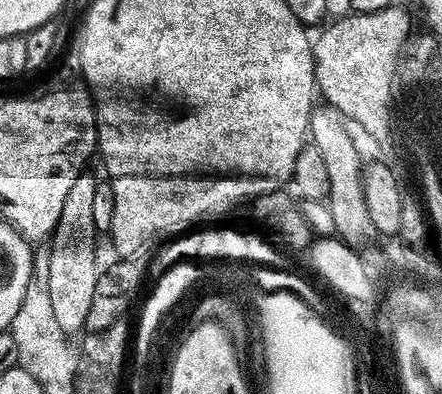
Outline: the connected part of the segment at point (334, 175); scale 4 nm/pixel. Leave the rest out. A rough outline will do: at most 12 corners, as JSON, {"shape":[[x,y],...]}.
{"shape":[[327,103],[309,136],[328,172],[336,235],[362,251],[378,234],[363,193],[364,162]]}

